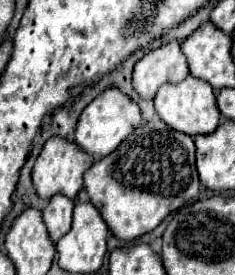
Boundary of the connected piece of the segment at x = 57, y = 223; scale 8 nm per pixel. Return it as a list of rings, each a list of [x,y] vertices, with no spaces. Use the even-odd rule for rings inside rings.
[[[56,193],[50,201],[48,207],[44,209],[44,223],[48,227],[50,239],[56,243],[72,223],[72,211],[74,211],[74,199],[68,199],[66,195]]]

